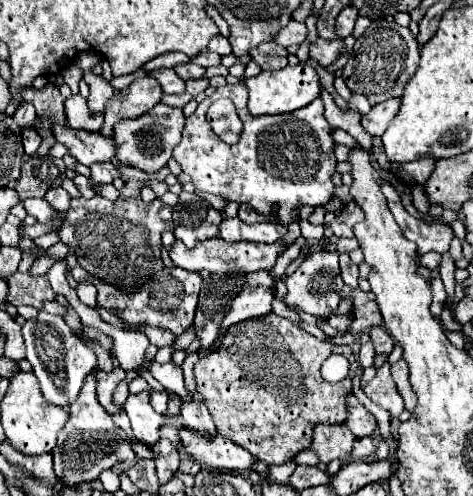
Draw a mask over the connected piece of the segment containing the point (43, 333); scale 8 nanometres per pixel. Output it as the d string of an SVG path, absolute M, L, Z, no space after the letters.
M41 310L37 318L27 320L21 332L23 332L25 346L27 346L25 358L33 366L33 374L39 378L43 396L49 402L67 408L77 398L83 378L91 372L91 368L97 366L95 354L85 344L81 344L81 340L71 332L71 328L65 324L61 316L49 314L45 310Z

